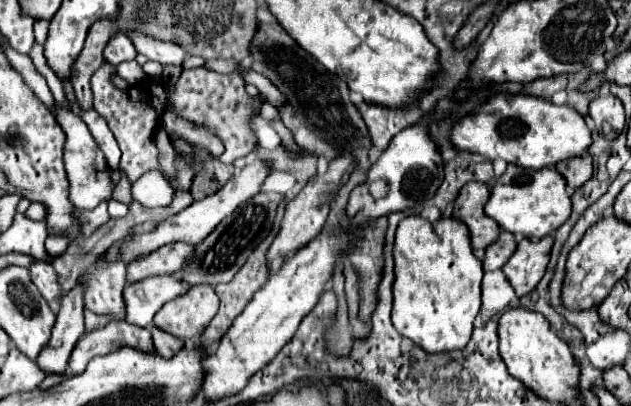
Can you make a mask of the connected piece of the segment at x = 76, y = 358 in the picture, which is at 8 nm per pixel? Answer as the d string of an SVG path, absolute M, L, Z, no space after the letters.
M110 321L106 327L86 333L74 347L70 357L70 373L78 375L96 355L108 355L122 347L134 347L144 353L156 353L150 329L130 325L126 321Z

